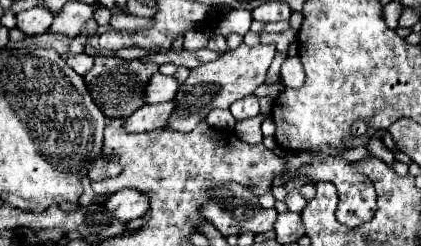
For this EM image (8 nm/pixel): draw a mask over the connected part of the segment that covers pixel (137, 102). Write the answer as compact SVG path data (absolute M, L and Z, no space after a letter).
M96 55L94 57L94 67L84 75L86 87L92 95L92 99L100 105L104 115L108 119L114 117L130 117L132 113L138 111L138 107L144 105L144 91L146 91L146 81L158 71L158 65L154 63L142 63L140 59L120 59L120 57L110 57L110 55Z

